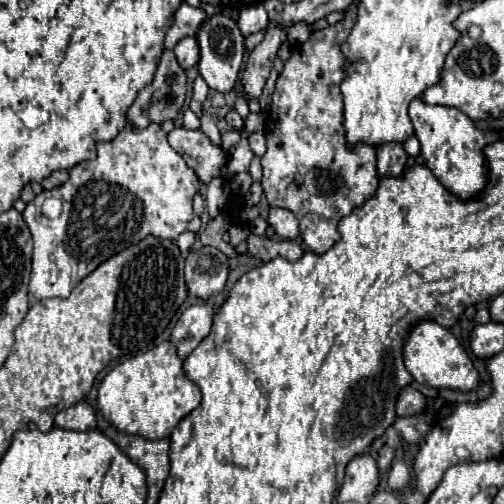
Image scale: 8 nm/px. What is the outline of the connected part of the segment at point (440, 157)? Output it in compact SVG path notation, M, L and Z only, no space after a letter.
M415 98L409 104L409 118L413 122L415 136L419 138L421 156L425 158L425 164L443 182L443 186L463 200L477 196L483 190L483 184L487 184L483 146L499 140L501 136L497 132L477 130L471 118L459 112L457 108L429 106L421 98Z

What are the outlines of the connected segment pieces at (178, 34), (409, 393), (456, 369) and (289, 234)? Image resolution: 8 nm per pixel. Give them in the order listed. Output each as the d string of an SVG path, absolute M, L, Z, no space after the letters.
M181 4L175 12L175 18L173 18L173 24L171 28L167 30L167 36L165 36L165 48L173 48L179 40L187 38L187 36L197 36L201 24L207 20L207 14L201 10L201 8L193 8L189 4Z
M407 386L397 400L397 416L415 416L415 414L423 412L425 402L427 400L419 390L415 390L413 386Z
M423 320L411 330L411 336L405 344L405 364L415 382L425 386L451 388L461 392L475 392L479 386L479 372L475 370L467 350L447 328L433 320Z
M271 208L267 222L275 228L279 238L293 240L293 238L299 236L299 220L287 208Z

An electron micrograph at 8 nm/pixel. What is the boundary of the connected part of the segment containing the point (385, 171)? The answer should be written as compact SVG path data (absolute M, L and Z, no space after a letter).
M387 142L377 148L377 170L379 176L399 176L405 170L407 152L401 142Z

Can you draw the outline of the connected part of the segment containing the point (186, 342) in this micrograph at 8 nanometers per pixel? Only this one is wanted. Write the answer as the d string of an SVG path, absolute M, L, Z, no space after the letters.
M207 302L189 306L181 314L181 318L171 334L171 344L177 348L179 358L189 356L197 348L197 344L203 340L203 336L207 336L207 332L211 330L213 314L215 314L215 306L211 306Z

